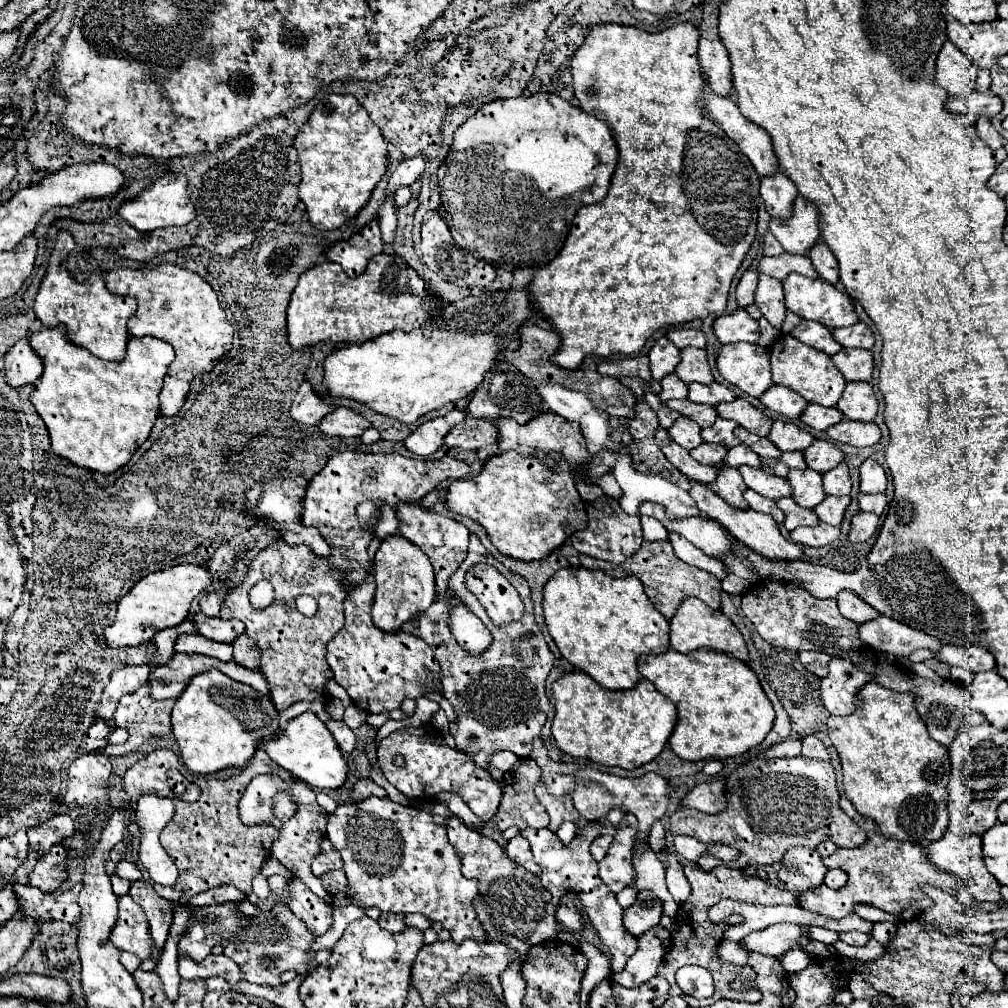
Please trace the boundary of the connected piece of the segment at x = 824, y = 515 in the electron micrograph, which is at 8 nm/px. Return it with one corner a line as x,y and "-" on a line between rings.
830,495
814,511
820,517
820,521
840,527
842,519
844,519
844,511
848,505
850,505
850,497
832,497

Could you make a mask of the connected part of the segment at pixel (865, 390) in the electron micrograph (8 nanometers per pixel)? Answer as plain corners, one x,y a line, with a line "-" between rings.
848,383
838,405
836,405
844,417
852,421
874,421
878,411
876,395
870,387
870,383

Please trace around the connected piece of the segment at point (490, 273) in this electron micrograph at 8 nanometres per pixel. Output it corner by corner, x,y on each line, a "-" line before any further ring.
426,211
422,221
422,245
420,245
422,261
440,277
456,283
458,287
488,287
496,279
496,269
490,263
478,261
472,253
456,247
446,221
438,215
438,211

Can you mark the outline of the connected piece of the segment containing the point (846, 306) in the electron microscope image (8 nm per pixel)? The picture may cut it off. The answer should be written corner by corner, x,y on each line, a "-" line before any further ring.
792,273
782,281
782,285
784,285
784,295
786,295
786,307
792,313
800,315
802,319
820,321
828,329
848,327
848,325
858,323
850,295
844,291
838,291
832,283
824,279
808,279
808,277
802,277
800,273

